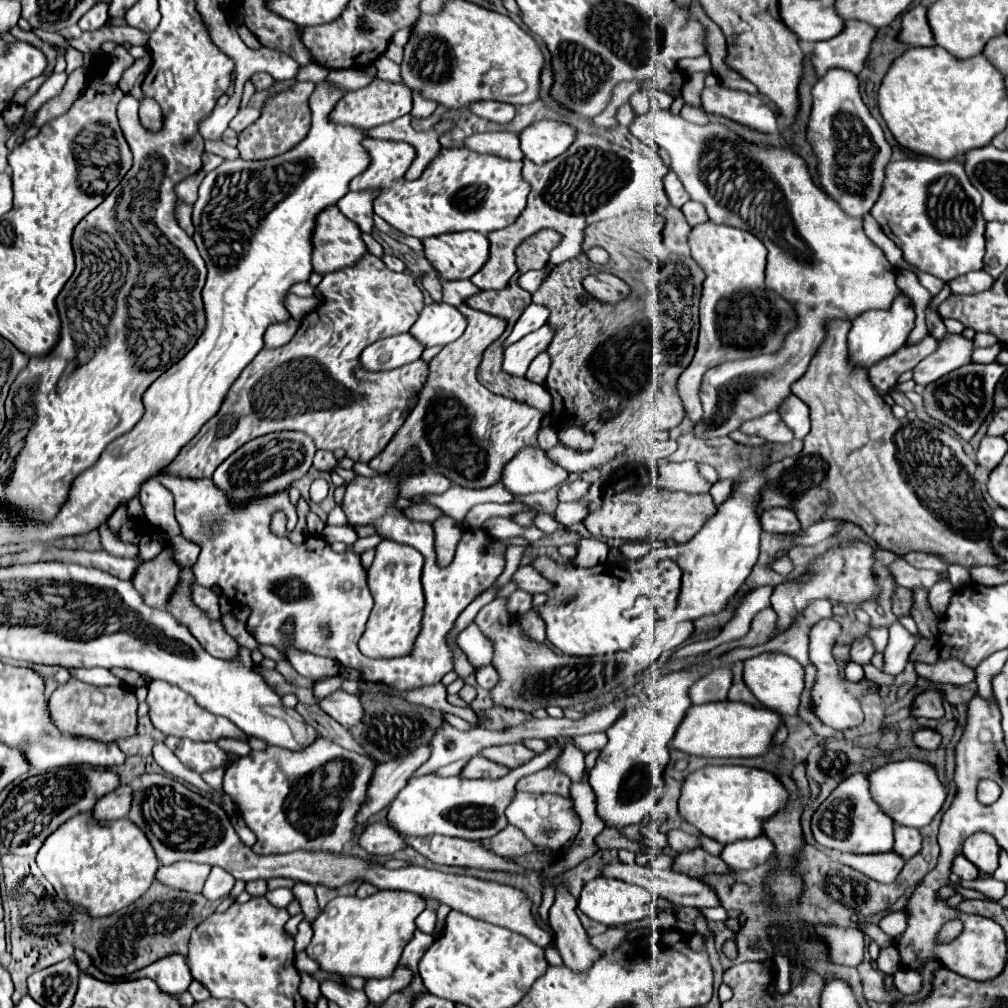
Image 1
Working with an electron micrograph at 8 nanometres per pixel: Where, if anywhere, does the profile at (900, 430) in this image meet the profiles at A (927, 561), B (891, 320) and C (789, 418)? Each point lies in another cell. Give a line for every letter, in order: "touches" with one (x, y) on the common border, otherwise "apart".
A: touches (928, 554)
B: touches (847, 351)
C: touches (808, 410)

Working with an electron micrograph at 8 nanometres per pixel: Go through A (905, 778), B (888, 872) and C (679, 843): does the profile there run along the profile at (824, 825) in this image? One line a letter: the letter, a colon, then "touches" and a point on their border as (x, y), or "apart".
A: touches (876, 803)
B: touches (866, 853)
C: apart

